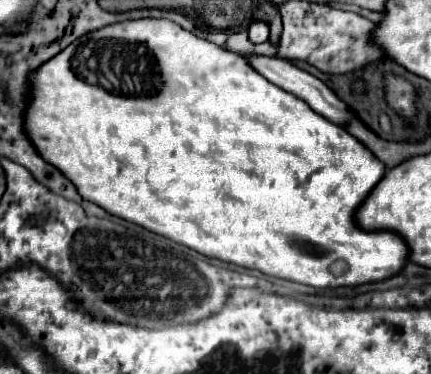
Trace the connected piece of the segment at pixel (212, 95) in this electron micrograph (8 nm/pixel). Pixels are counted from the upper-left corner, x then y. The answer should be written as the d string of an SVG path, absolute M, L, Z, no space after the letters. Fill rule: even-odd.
M145 18L111 24L97 32L89 32L81 40L69 44L69 48L65 48L61 54L45 62L31 76L31 84L33 102L25 114L25 130L29 138L37 146L39 154L49 164L59 168L77 186L77 192L81 192L85 200L99 204L111 216L125 218L127 222L143 226L145 230L165 236L177 244L183 244L203 256L219 258L229 264L259 270L267 276L291 280L313 288L361 286L369 282L387 280L391 276L397 276L409 260L409 246L399 234L391 230L367 232L361 230L361 226L355 222L357 208L361 208L361 204L367 200L369 190L373 190L373 184L379 184L379 180L385 176L385 164L381 164L381 160L377 160L373 152L365 150L365 144L361 144L347 130L343 130L343 126L337 126L321 118L321 114L313 112L297 96L277 88L269 80L263 80L263 76L257 74L257 70L251 64L247 64L245 56L229 52L203 38L197 38L171 20ZM335 264L339 264L337 268L345 270L335 274Z

